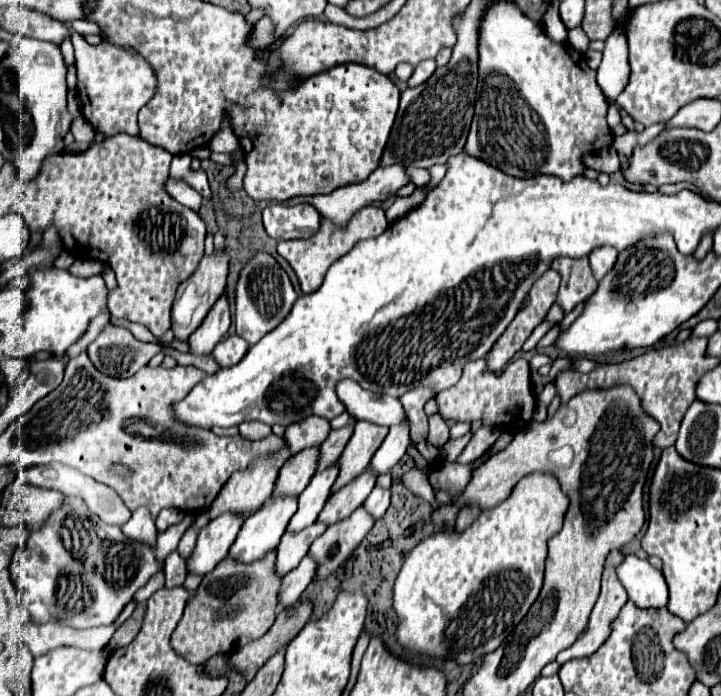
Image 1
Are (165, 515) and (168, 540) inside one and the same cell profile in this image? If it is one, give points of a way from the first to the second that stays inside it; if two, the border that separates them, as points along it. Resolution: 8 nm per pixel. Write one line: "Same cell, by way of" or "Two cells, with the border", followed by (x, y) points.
Two cells, with the border (159, 532), (164, 532), (164, 530), (167, 530), (170, 526), (179, 524), (185, 518), (185, 513)

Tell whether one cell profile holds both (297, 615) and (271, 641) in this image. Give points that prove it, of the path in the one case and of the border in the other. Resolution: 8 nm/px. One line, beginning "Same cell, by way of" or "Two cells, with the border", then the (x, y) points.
Same cell, by way of (282, 630)

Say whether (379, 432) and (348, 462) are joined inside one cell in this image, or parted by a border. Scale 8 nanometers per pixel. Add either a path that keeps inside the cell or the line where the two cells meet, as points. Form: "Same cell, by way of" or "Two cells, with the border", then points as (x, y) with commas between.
Same cell, by way of (366, 449)

